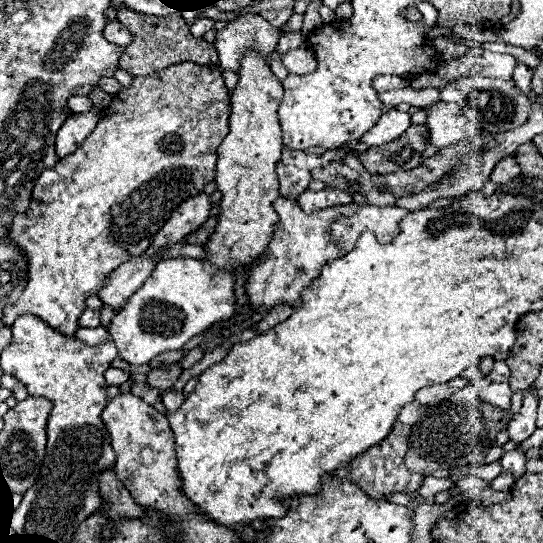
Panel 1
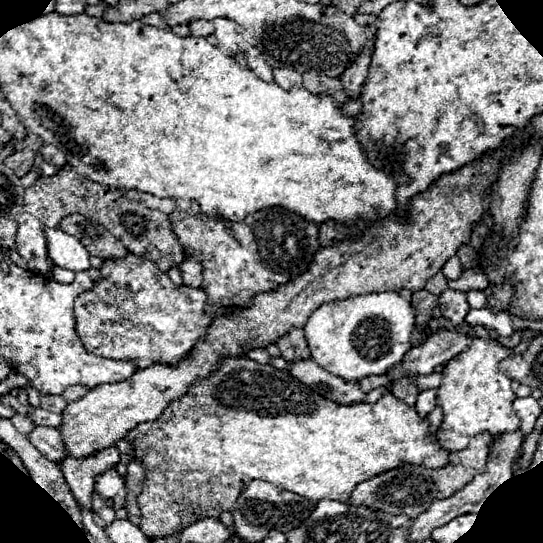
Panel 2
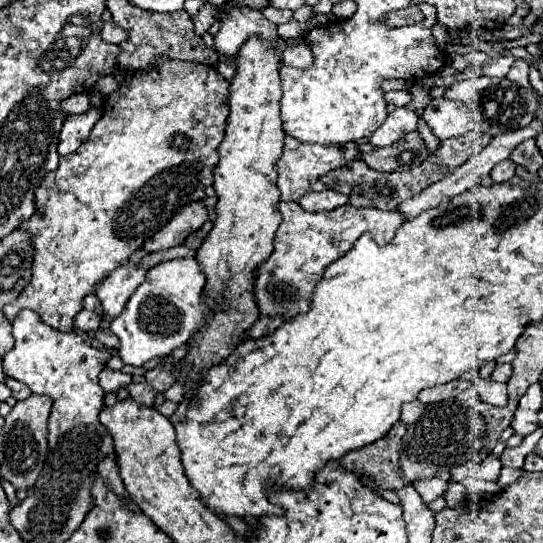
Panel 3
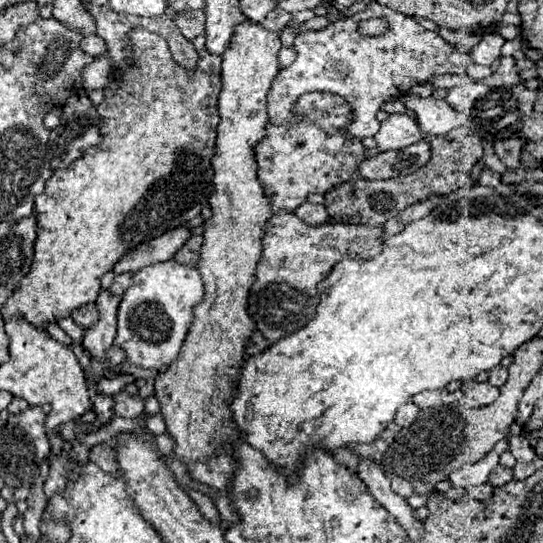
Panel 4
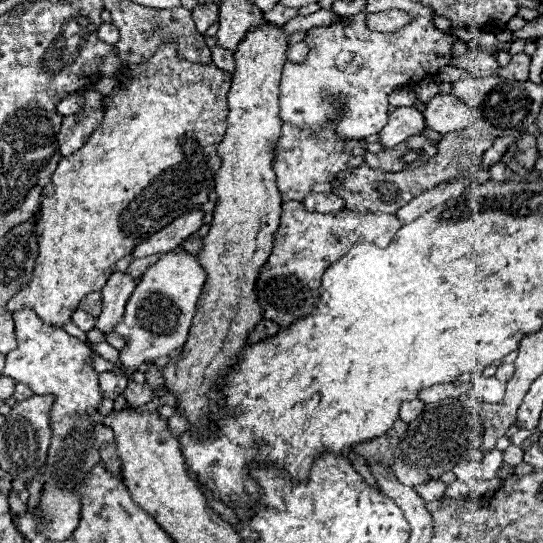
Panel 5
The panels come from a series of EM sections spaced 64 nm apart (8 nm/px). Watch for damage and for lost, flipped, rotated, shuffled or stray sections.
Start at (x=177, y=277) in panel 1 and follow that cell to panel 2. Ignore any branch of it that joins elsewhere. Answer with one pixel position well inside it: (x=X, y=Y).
(x=368, y=333)

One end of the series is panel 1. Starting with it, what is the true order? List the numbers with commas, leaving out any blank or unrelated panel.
1, 3, 5, 4, 2

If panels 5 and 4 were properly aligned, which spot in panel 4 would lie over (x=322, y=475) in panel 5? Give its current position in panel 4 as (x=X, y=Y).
(x=317, y=483)

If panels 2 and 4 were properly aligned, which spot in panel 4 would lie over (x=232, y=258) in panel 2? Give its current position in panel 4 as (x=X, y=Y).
(x=298, y=258)

